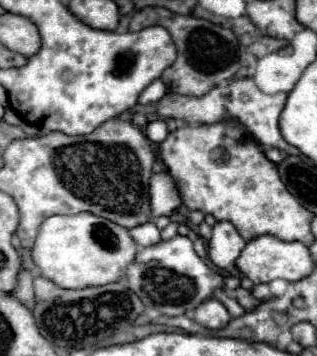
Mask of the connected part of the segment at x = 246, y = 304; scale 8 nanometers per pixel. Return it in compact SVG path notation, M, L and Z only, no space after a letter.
M236 288L234 292L232 292L232 296L236 298L236 302L244 308L244 310L252 310L254 306L258 306L258 302L260 300L256 300L248 290L244 290L244 288Z

